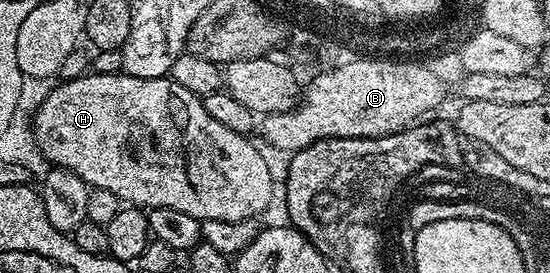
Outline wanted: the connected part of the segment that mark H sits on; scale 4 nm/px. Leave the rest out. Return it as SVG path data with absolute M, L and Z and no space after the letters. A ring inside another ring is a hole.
M91 71L72 81L60 80L33 114L33 130L35 146L48 166L75 173L91 189L113 191L113 195L117 195L120 202L131 207L142 207L147 211L157 207L169 207L173 211L185 211L185 215L193 215L201 222L250 221L258 218L258 213L266 211L267 204L271 201L271 192L275 189L274 183L271 182L271 169L251 139L237 131L229 131L229 127L217 123L217 119L213 119L213 115L205 111L200 97L193 95L193 91L185 91L185 87L181 87L181 83L172 81L170 76L141 79L124 72L101 74Z

